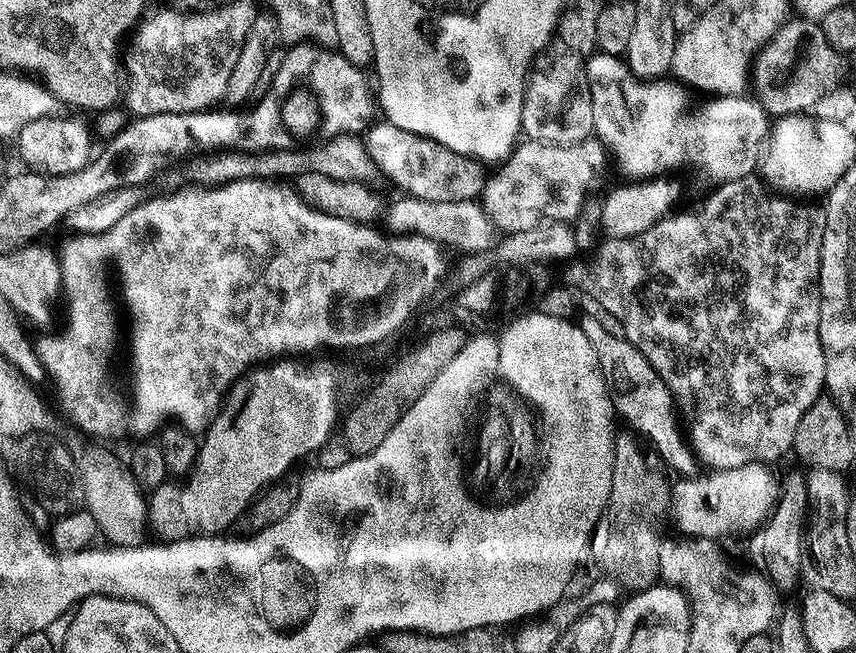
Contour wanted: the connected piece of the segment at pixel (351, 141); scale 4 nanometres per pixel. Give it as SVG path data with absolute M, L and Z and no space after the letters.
M356 134L336 136L333 140L326 140L309 147L307 151L296 148L282 148L257 153L245 153L237 150L222 150L215 158L198 158L188 168L188 172L195 183L215 182L228 183L231 180L251 178L273 178L272 176L289 176L295 178L304 172L326 174L335 180L353 180L359 184L371 185L372 180L381 179L382 173L368 153L369 145L360 141Z

